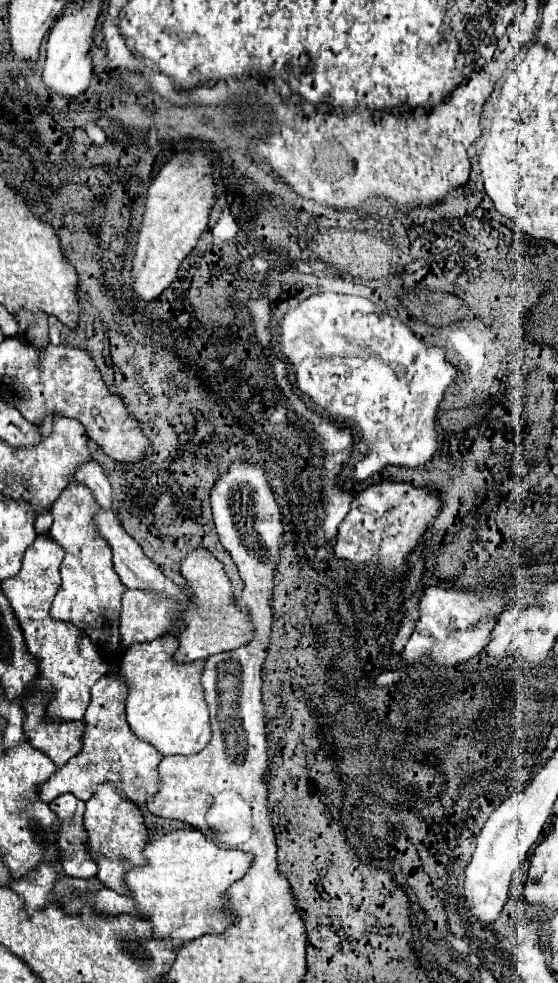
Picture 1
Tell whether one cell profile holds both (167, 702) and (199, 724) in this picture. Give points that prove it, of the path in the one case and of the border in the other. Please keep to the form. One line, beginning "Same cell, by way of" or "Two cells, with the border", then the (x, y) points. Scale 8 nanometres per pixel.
Same cell, by way of (184, 715)

